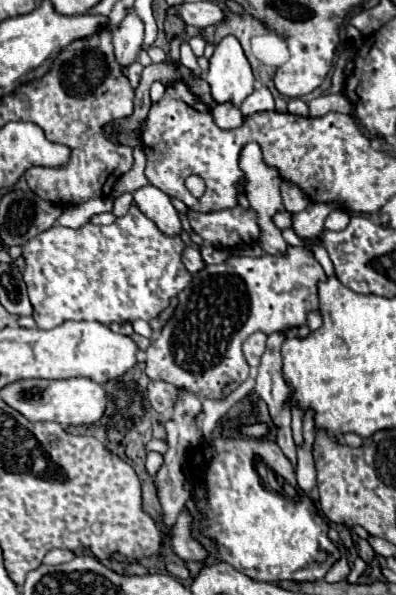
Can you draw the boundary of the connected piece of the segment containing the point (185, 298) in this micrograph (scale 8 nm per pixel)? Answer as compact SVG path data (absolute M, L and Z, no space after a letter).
M319 236L303 238L305 246L287 246L285 254L271 256L263 254L261 258L245 258L233 256L227 262L207 266L197 272L191 284L179 294L179 304L173 318L163 326L159 338L149 346L147 352L147 376L151 380L163 380L179 390L191 390L199 394L199 398L225 398L233 392L241 382L249 376L247 360L241 352L241 344L255 332L273 334L287 332L291 328L299 328L307 324L307 314L311 310L319 310L317 284L327 280L321 264L315 260L309 244L321 244Z

